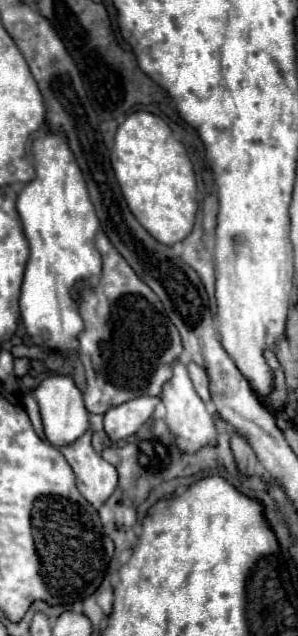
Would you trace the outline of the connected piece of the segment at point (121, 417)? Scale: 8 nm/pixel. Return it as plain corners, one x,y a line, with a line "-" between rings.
138,397
122,405
110,407
104,413
104,431
110,441
122,441
134,435
154,413
158,397

